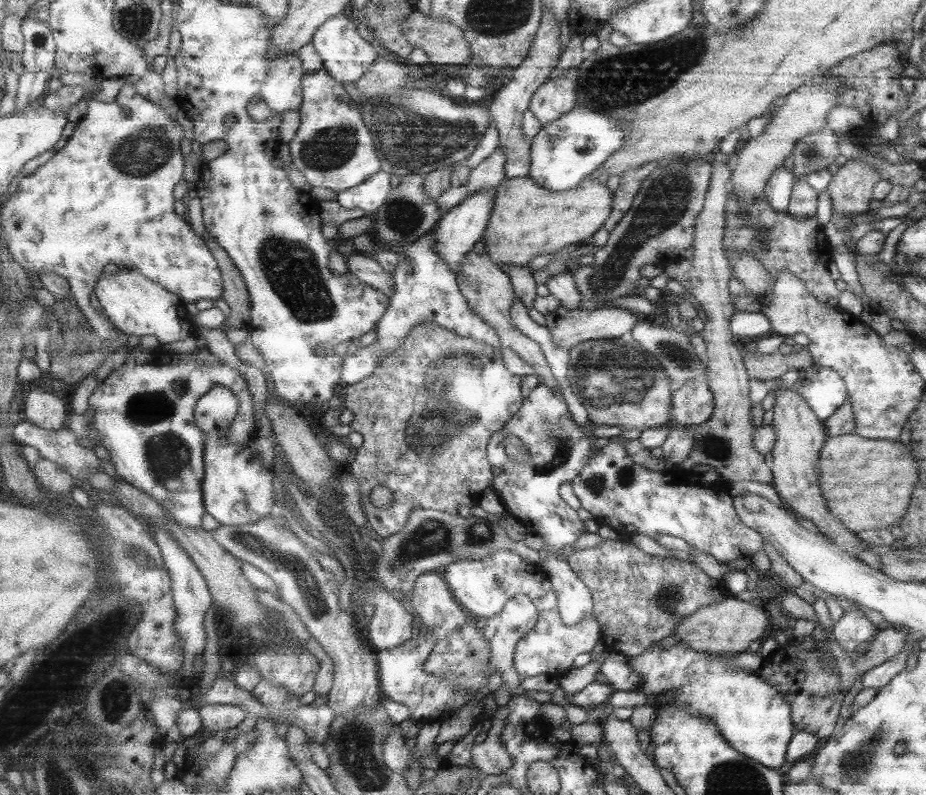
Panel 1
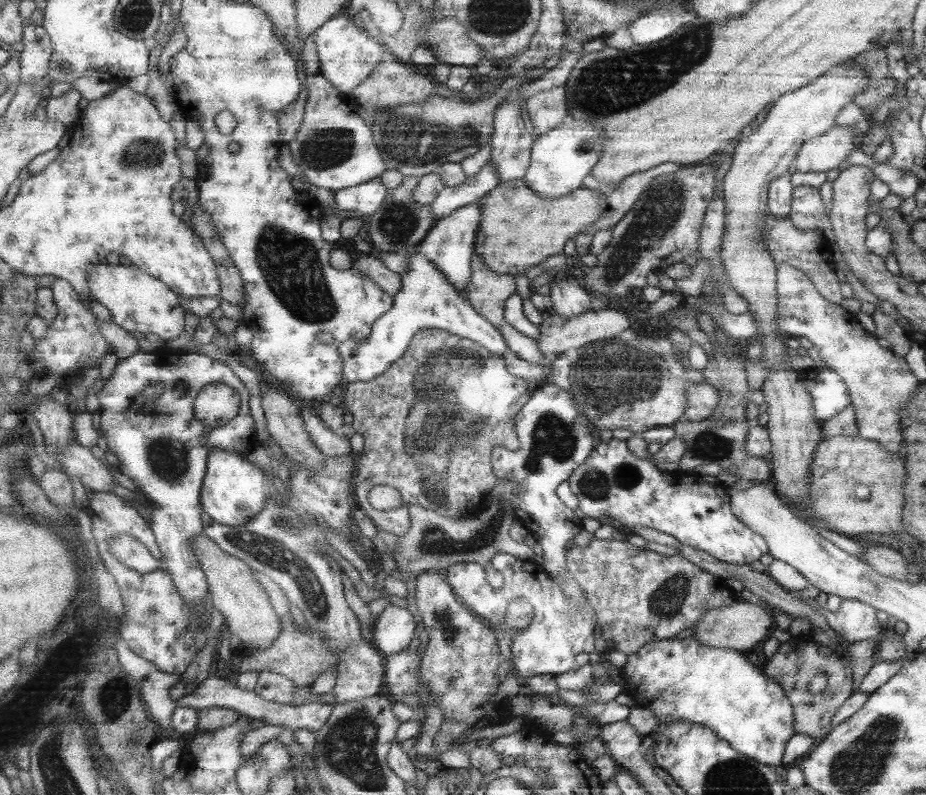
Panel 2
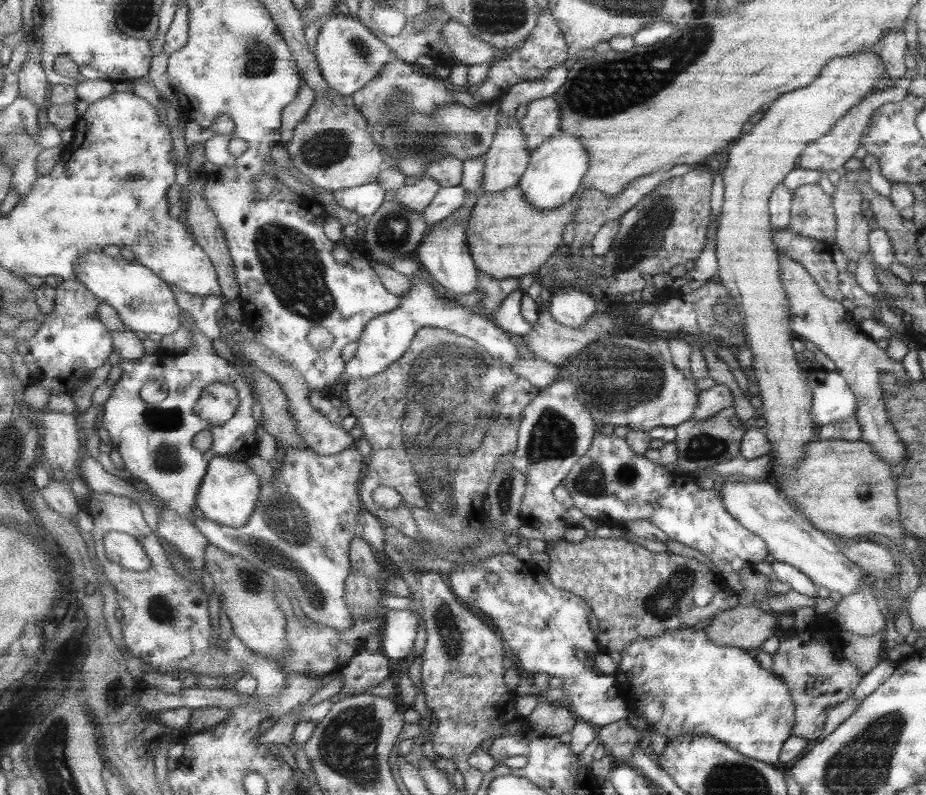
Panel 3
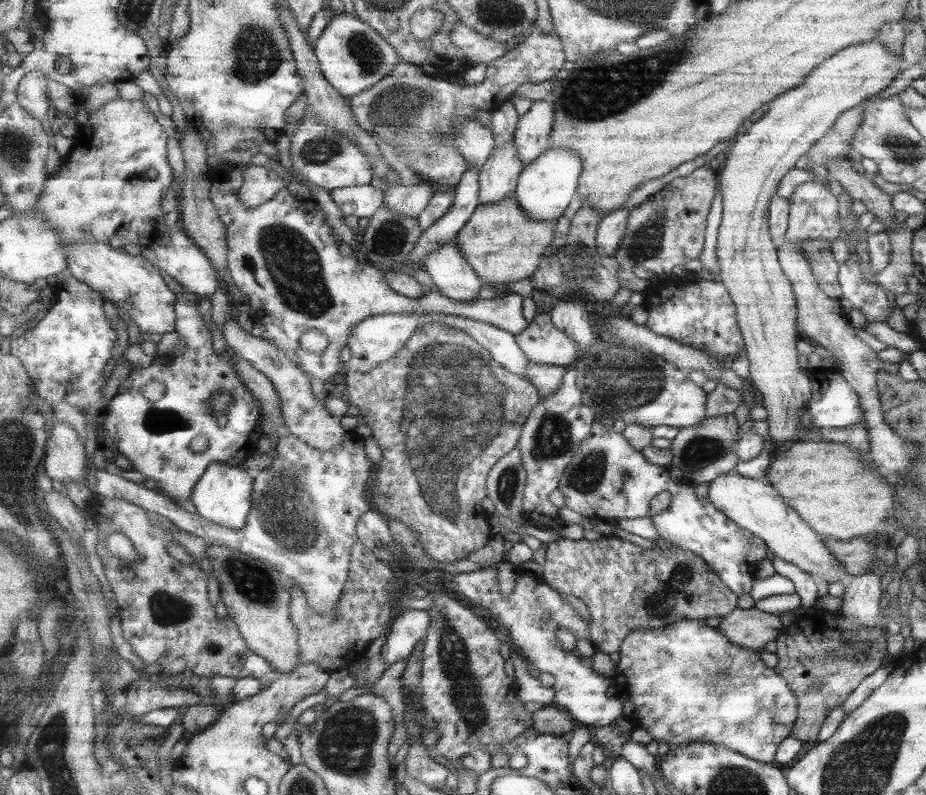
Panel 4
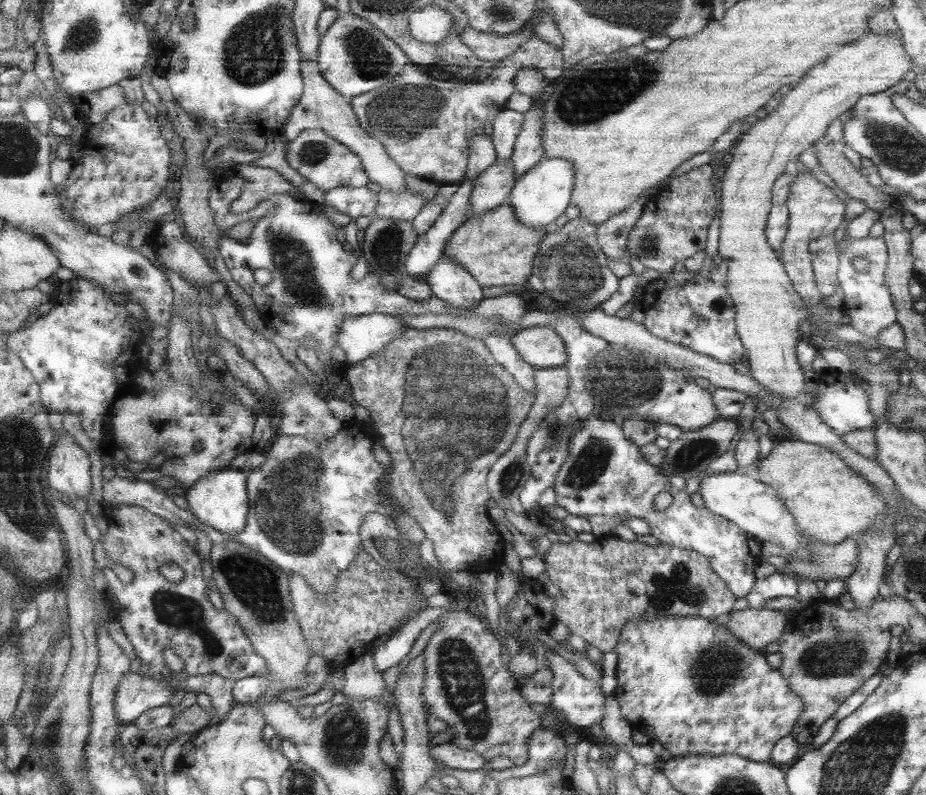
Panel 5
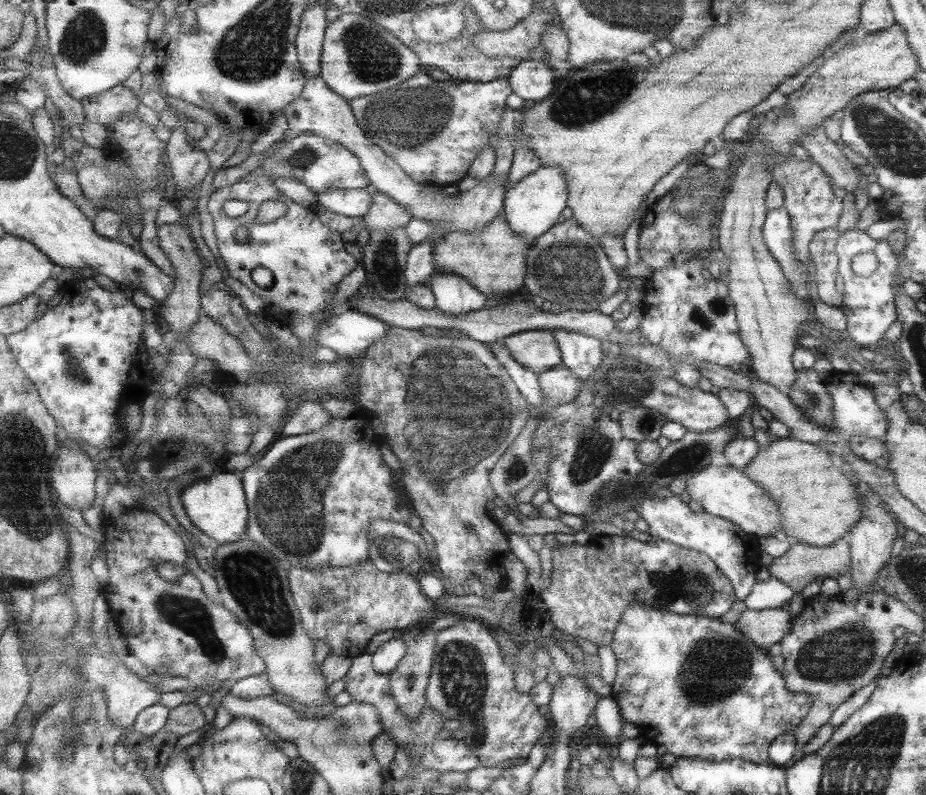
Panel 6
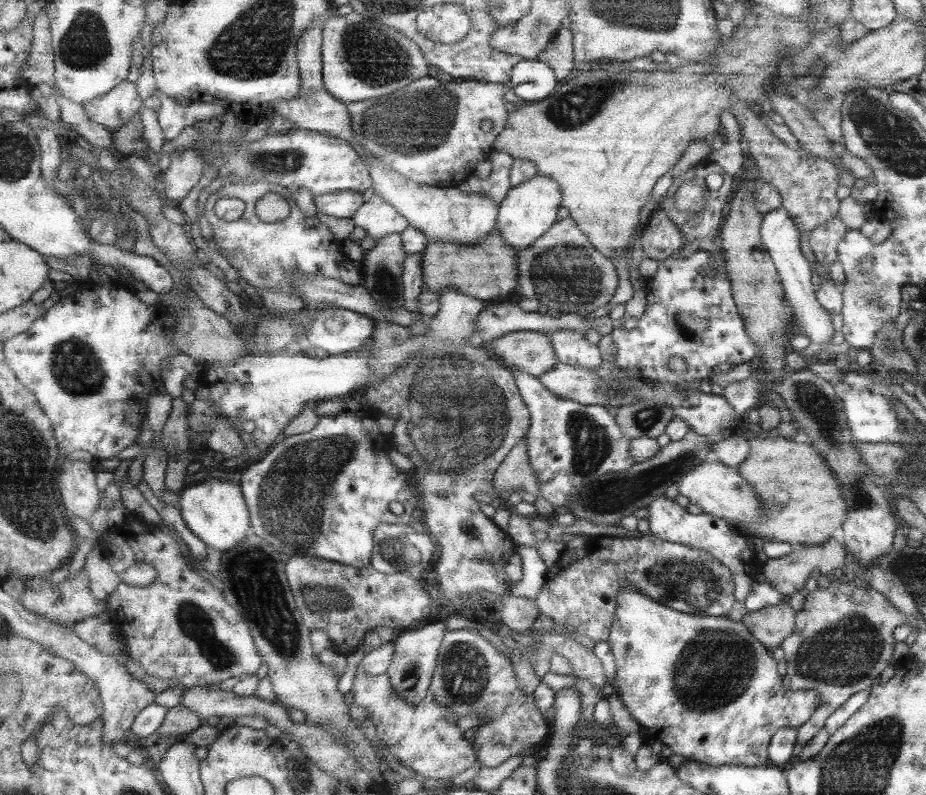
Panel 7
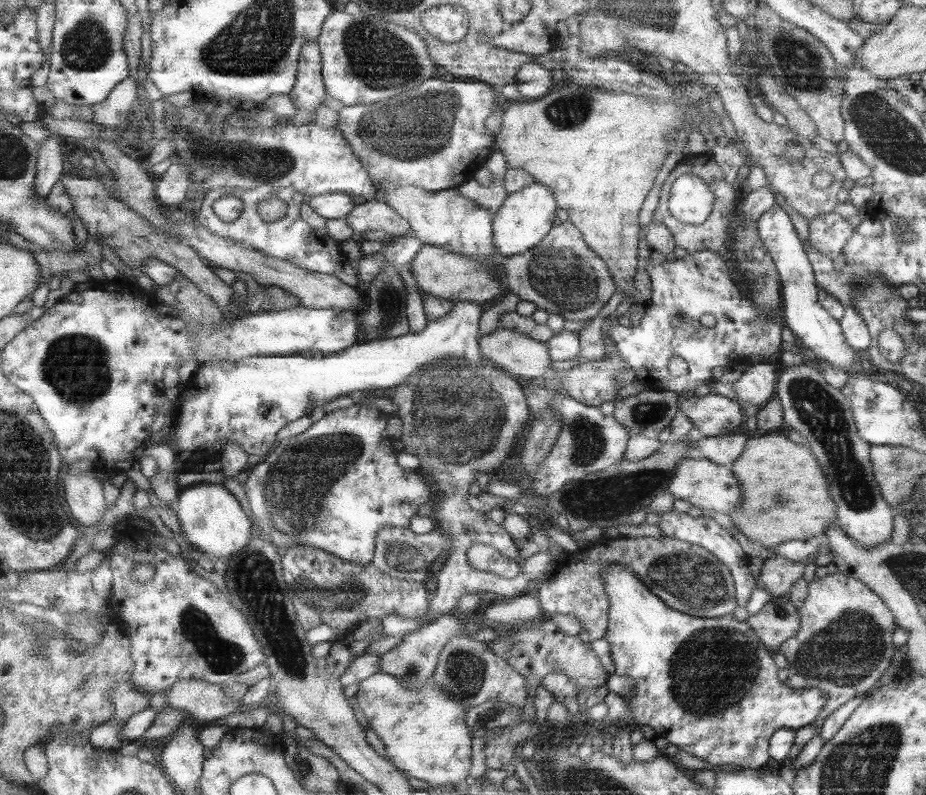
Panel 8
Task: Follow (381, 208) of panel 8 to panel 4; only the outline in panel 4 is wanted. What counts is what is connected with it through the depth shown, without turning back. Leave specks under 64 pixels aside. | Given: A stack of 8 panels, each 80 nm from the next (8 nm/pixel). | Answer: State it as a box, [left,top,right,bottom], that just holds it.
[385,180,435,217]

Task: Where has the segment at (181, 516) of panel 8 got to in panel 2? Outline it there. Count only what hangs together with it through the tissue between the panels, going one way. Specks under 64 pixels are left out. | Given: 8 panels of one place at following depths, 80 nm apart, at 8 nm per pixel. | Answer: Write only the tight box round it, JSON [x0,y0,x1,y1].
[202,448,272,527]

